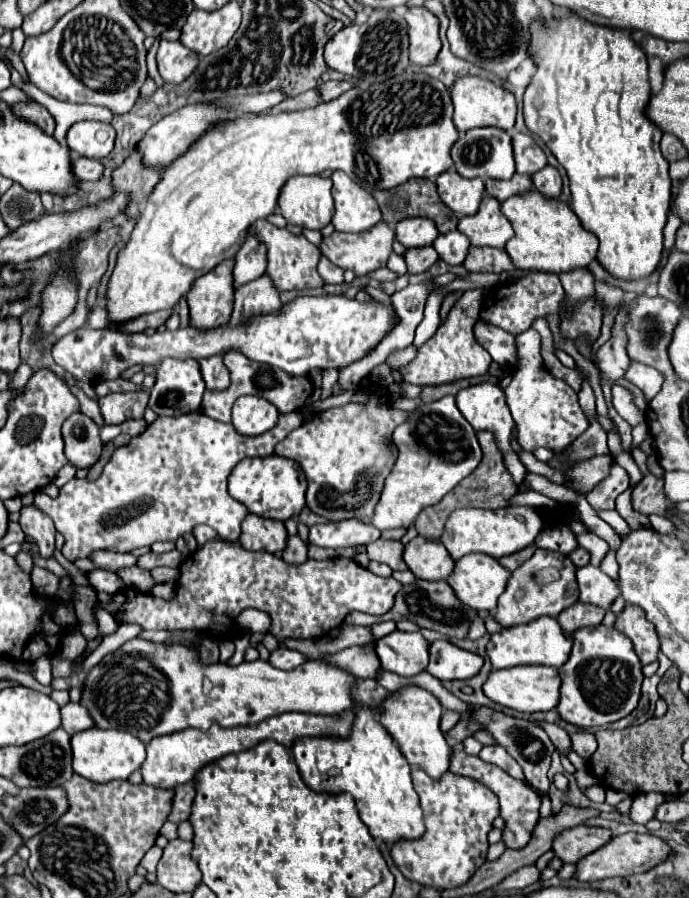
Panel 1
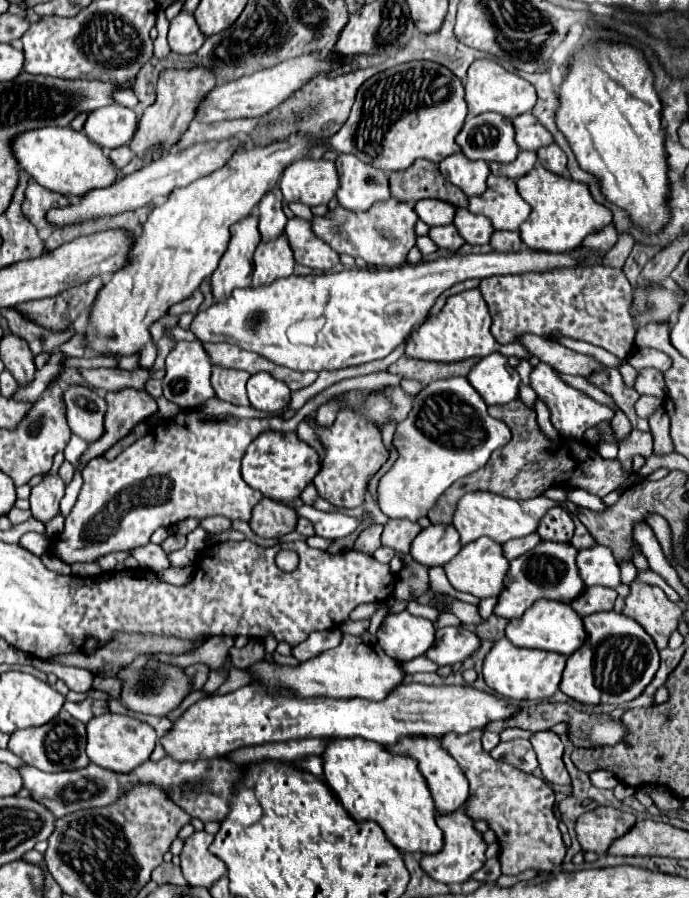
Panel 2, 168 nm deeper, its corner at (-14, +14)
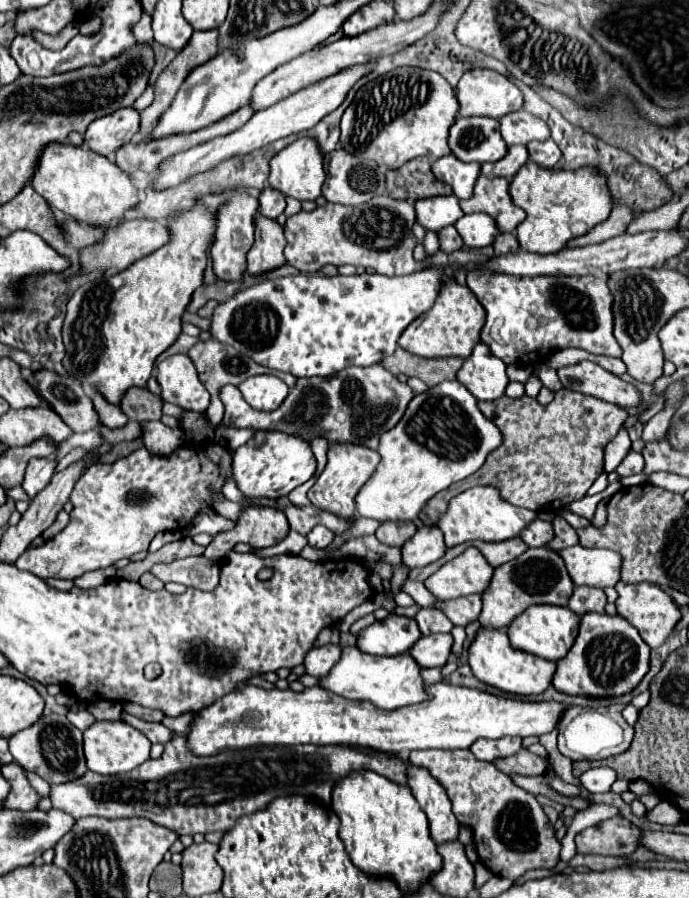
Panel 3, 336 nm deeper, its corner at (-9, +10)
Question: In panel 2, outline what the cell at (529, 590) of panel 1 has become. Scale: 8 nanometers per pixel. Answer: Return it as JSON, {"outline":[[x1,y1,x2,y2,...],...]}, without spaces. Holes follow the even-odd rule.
{"outline":[[540,542,538,548,534,548,532,552,526,552,516,560,512,560,494,614,506,620,520,618,540,598,570,604,584,590,582,578,578,576,578,568,576,568,576,556,578,550,568,542]]}

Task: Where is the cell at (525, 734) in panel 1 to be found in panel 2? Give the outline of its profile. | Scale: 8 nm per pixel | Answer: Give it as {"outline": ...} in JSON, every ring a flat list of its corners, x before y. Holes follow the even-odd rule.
{"outline":[[540,730,530,736,532,748,538,756,544,780,550,784,570,784,570,776,562,760,564,744,552,730]]}

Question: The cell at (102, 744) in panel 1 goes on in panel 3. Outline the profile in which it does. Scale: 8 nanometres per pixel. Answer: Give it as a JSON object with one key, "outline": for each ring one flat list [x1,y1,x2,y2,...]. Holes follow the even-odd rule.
{"outline":[[95,722,83,732,83,746,85,746,85,758,87,768,97,774,119,774,129,772,149,760,149,748,151,742,145,734,129,726,127,722]]}

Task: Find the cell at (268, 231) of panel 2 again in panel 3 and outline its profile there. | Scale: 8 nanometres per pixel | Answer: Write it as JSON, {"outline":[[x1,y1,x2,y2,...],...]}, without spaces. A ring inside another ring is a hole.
{"outline":[[265,188,259,196,259,204,261,204,261,212,267,218,277,218,285,210,285,196,281,196,281,192,273,188]]}

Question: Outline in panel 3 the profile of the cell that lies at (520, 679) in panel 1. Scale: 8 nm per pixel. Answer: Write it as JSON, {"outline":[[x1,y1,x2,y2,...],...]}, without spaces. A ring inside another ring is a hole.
{"outline":[[479,628,469,650,467,650,467,664,471,672,485,684,495,686,509,694,541,694,555,674,555,662,547,662,535,656,529,656,529,652,521,652,517,648,511,648,509,638,503,630,491,630,491,628]]}

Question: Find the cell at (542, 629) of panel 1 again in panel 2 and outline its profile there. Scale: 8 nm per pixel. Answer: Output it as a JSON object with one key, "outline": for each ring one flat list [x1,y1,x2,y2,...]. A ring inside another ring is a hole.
{"outline":[[538,600,532,604,532,608,524,612,520,620,508,622,506,638,518,648,540,648,540,650,550,650,550,652,570,656,584,644,586,630,582,618,570,608,570,604,556,602,556,600]]}

